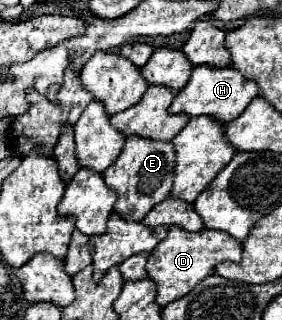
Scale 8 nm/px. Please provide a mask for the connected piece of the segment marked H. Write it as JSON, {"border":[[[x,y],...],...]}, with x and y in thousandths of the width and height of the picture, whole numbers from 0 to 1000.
{"border":[[[695,206],[681,219],[667,263],[617,300],[617,319],[596,338],[596,350],[610,356],[660,350],[674,363],[738,356],[787,381],[816,381],[865,350],[865,338],[887,325],[901,300],[908,300],[908,256],[879,256],[879,244],[837,231],[837,219],[823,219],[816,206],[794,206],[794,219],[752,219],[752,206]]]}

